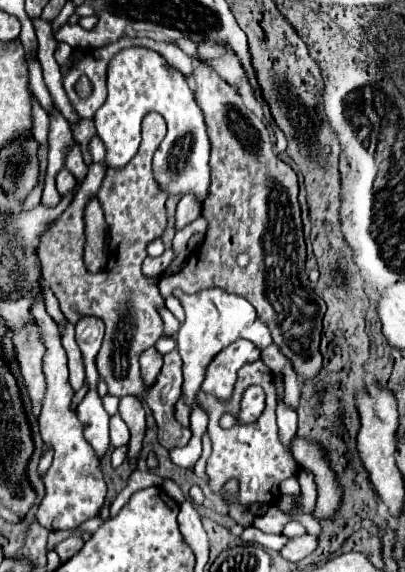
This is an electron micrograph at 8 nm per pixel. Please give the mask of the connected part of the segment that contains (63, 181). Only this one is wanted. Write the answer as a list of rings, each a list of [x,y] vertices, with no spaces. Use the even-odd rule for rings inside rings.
[[[60,170],[56,176],[56,188],[60,194],[66,194],[70,188],[76,186],[76,176],[68,170]]]

